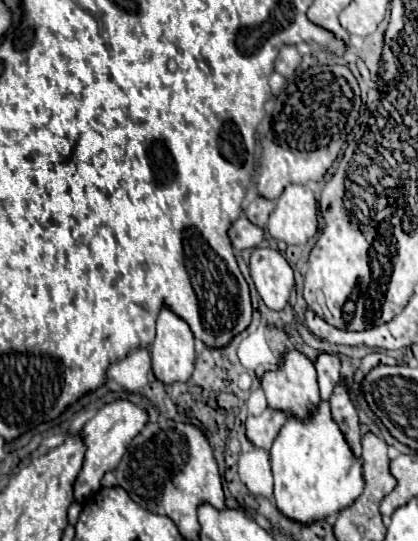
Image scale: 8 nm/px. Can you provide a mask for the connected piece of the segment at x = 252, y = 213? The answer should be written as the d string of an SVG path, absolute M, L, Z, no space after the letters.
M257 196L257 198L245 208L245 216L247 216L251 222L255 222L255 224L265 226L265 224L267 224L267 218L269 218L269 214L271 214L273 208L275 208L275 202L273 202L273 200L267 200L267 198L263 198L263 196Z

